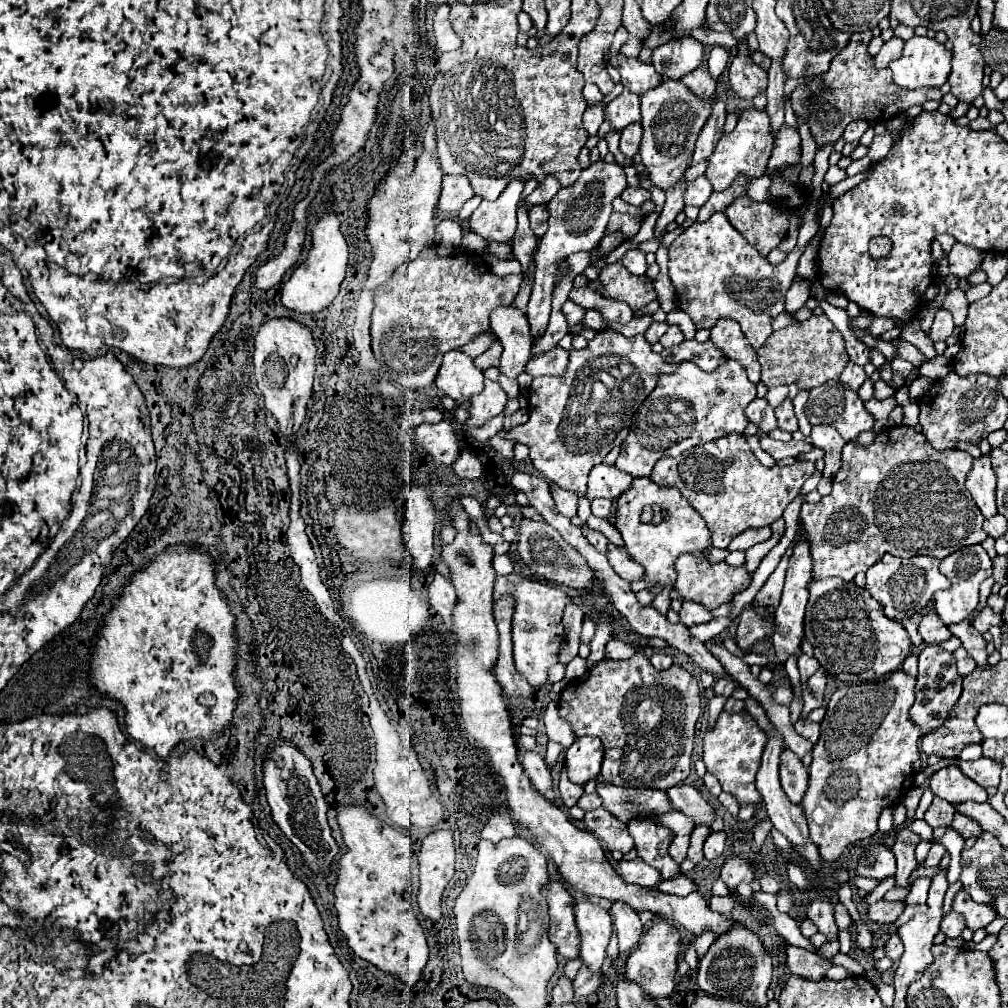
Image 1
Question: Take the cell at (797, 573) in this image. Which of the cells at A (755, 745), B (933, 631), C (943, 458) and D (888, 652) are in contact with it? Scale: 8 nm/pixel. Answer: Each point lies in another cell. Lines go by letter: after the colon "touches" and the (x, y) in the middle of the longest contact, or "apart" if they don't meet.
A: apart
B: apart
C: touches (809, 548)
D: touches (805, 606)

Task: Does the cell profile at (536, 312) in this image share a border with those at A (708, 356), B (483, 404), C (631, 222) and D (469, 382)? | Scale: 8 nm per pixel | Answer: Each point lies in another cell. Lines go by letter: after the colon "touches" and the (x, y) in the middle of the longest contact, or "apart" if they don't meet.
A: apart
B: apart
C: touches (608, 221)
D: apart

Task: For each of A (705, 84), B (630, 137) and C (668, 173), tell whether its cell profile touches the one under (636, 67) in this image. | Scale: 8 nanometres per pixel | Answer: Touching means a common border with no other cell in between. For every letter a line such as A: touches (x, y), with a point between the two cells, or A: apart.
A: apart
B: apart
C: touches (652, 88)

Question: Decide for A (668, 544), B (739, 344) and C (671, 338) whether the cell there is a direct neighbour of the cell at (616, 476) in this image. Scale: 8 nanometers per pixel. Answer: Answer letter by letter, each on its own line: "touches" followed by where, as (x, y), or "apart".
A: touches (624, 491)
B: apart
C: apart

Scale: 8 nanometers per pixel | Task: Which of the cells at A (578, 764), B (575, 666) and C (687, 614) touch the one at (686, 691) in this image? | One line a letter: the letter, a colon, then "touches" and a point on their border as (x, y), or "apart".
A: touches (602, 747)
B: touches (579, 677)
C: apart

